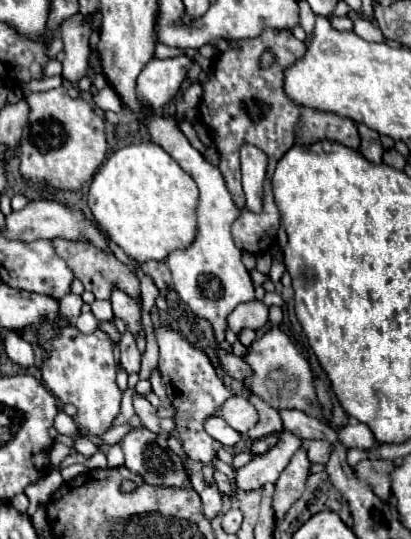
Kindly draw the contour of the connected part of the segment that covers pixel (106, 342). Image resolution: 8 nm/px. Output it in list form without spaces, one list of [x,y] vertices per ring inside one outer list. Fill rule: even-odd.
[[[27,326],[17,334],[47,352],[41,382],[61,404],[73,404],[77,408],[77,414],[73,416],[77,428],[87,430],[91,436],[105,434],[119,414],[123,396],[115,382],[115,354],[111,338],[105,332],[83,334],[75,326],[63,326],[59,332],[45,330],[41,326]]]

